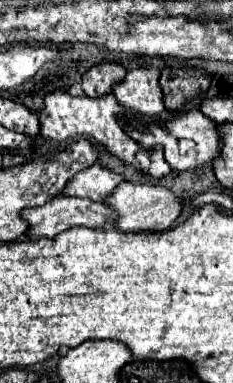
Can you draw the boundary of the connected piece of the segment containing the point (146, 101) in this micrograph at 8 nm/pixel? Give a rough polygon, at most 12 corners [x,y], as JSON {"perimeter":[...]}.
{"perimeter":[[158,68],[130,70],[112,94],[144,118],[164,112]]}

